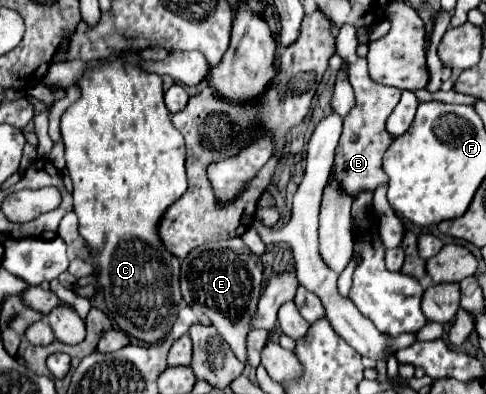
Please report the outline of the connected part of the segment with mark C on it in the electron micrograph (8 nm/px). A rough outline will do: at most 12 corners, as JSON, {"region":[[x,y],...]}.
{"region":[[87,68],[61,116],[79,234],[111,318],[159,344],[187,190],[163,82]]}

